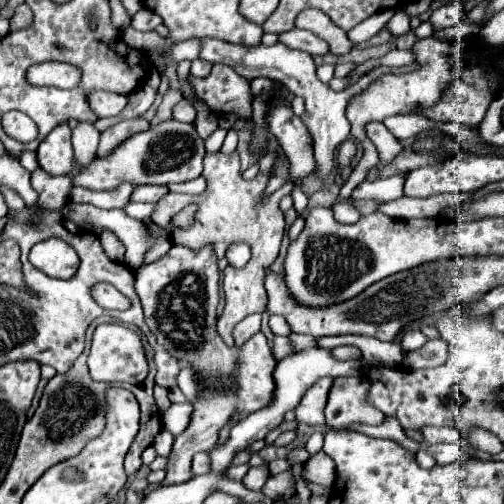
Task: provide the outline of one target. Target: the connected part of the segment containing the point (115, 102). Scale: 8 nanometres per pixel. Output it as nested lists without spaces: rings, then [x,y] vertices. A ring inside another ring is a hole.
[[[95,90],[93,94],[89,94],[89,104],[99,118],[111,118],[111,116],[121,114],[121,110],[127,104],[127,96],[115,94],[115,92],[97,92]]]

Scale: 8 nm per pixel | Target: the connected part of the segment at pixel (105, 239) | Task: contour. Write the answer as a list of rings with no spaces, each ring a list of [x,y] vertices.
[[[101,232],[99,236],[101,240],[101,246],[105,250],[105,254],[111,258],[111,260],[117,260],[117,262],[123,262],[123,254],[125,254],[125,246],[121,246],[121,242],[117,240],[117,236],[113,232]]]

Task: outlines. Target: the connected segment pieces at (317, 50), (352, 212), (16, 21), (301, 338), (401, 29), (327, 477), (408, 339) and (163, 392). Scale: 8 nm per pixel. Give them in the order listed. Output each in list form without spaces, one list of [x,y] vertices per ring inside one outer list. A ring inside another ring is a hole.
[[[297,28],[281,34],[279,42],[283,42],[289,48],[303,50],[303,52],[307,52],[311,56],[325,56],[325,54],[329,54],[329,46],[327,46],[325,40],[317,38],[315,34],[305,32],[305,30],[297,30]]]
[[[351,202],[335,204],[333,212],[335,212],[335,218],[339,218],[339,222],[345,222],[345,224],[355,224],[361,218],[361,214],[351,206]]]
[[[23,3],[16,8],[14,16],[10,19],[9,32],[13,32],[31,26],[33,22],[33,13],[29,6]]]
[[[289,334],[287,336],[293,350],[295,352],[301,352],[301,350],[307,350],[307,348],[315,348],[317,346],[317,340],[313,336],[305,336],[305,334]]]
[[[395,10],[395,16],[385,26],[393,36],[403,36],[409,32],[409,16],[403,10]]]
[[[317,452],[303,464],[301,478],[305,482],[331,488],[335,482],[335,464],[331,462],[331,458],[325,452]]]
[[[405,328],[399,344],[403,350],[415,350],[415,348],[421,348],[425,344],[425,336],[417,328]]]
[[[155,384],[154,386],[154,398],[159,408],[159,412],[165,412],[171,405],[171,402],[168,398],[168,390],[162,386]]]

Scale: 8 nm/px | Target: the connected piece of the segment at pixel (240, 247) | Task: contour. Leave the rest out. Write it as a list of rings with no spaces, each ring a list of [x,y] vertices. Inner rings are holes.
[[[235,242],[227,248],[227,260],[233,268],[243,268],[251,258],[251,248],[245,242]]]

